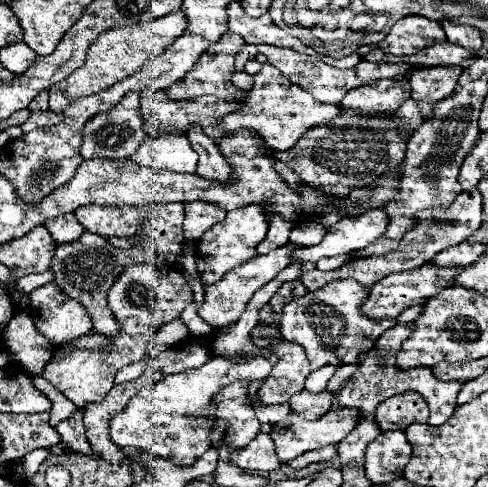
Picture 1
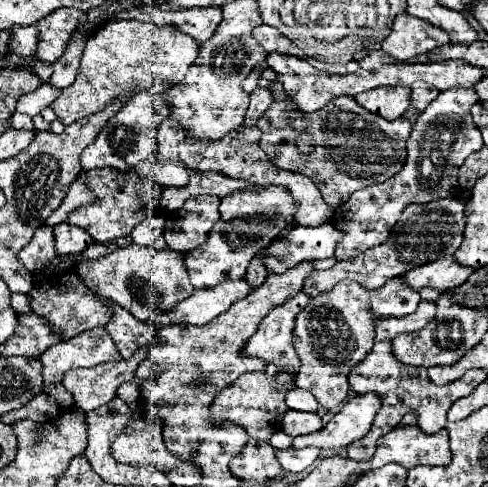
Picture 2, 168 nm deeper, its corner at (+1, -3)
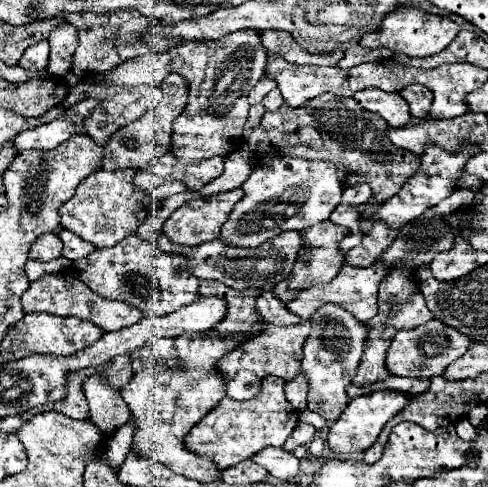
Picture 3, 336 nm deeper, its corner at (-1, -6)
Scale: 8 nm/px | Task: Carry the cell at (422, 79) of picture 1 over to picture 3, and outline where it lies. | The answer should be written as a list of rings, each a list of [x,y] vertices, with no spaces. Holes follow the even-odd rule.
[[[408,85],[404,91],[400,91],[400,95],[410,105],[410,113],[414,117],[424,119],[428,115],[432,105],[432,91],[428,91],[424,85]]]

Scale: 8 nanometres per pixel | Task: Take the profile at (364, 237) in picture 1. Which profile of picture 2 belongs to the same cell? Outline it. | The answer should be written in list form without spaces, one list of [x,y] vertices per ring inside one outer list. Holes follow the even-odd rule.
[[[332,222],[322,226],[294,226],[288,234],[274,240],[266,254],[268,272],[282,274],[296,264],[312,262],[316,258],[332,258],[336,244],[346,232],[334,228]]]

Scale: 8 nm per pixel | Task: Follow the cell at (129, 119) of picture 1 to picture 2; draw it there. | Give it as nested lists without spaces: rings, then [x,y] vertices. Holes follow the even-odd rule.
[[[138,92],[132,96],[128,104],[122,106],[122,110],[112,116],[102,132],[96,136],[92,144],[82,152],[80,162],[84,170],[94,170],[94,168],[118,168],[118,170],[128,170],[138,166],[142,160],[150,158],[156,154],[158,144],[156,144],[156,128],[158,124],[170,114],[166,96],[162,94],[148,94],[148,92]]]

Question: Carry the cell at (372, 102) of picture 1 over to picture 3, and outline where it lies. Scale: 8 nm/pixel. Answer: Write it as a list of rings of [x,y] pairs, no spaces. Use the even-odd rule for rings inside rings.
[[[364,89],[354,95],[354,99],[368,111],[380,115],[390,127],[404,127],[410,121],[408,103],[400,93],[384,93],[380,89]]]

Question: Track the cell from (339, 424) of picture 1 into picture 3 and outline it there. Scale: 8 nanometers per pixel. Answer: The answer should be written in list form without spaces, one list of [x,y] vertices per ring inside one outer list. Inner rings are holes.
[[[378,391],[374,395],[364,395],[364,397],[352,399],[348,403],[348,407],[344,409],[344,413],[340,415],[340,419],[330,427],[326,440],[328,447],[333,452],[342,455],[364,453],[378,439],[384,425],[406,407],[408,399],[410,399],[410,395],[404,395],[404,393],[398,393],[398,391]]]

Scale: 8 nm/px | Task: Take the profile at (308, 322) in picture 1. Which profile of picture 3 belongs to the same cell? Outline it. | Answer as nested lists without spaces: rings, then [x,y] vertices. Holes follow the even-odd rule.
[[[334,303],[320,307],[310,323],[314,325],[314,333],[304,345],[302,359],[302,371],[310,381],[308,409],[322,415],[326,421],[336,421],[350,403],[346,395],[346,385],[352,381],[352,375],[356,375],[366,343],[366,333],[370,329],[366,323],[360,323],[348,311]]]

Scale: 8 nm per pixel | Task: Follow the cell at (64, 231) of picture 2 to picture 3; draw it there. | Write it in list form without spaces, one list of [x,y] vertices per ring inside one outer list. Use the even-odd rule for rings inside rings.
[[[62,231],[62,233],[60,233],[60,239],[62,239],[62,243],[64,243],[62,255],[64,255],[66,259],[72,259],[72,261],[74,261],[74,259],[88,257],[90,251],[96,249],[96,247],[92,247],[92,243],[80,239],[80,237],[74,235],[72,231]]]

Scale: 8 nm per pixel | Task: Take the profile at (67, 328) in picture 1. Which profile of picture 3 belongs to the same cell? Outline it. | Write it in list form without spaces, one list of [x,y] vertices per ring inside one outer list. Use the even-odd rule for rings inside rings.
[[[48,273],[42,279],[32,281],[30,289],[22,295],[22,307],[24,307],[24,313],[52,313],[60,317],[68,317],[68,315],[80,317],[80,319],[96,323],[104,331],[118,331],[124,327],[132,327],[144,317],[140,309],[122,301],[108,301],[100,297],[98,293],[90,291],[80,279],[66,273]]]

